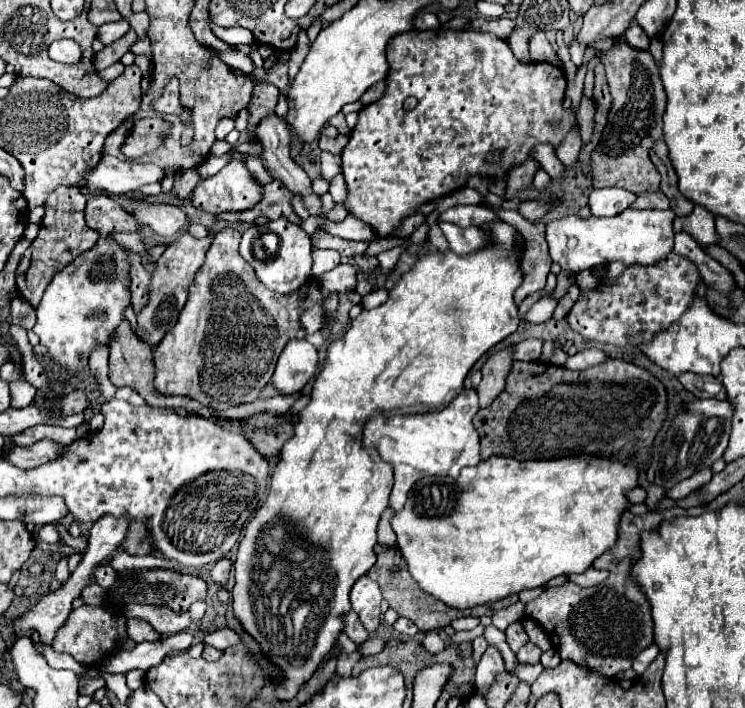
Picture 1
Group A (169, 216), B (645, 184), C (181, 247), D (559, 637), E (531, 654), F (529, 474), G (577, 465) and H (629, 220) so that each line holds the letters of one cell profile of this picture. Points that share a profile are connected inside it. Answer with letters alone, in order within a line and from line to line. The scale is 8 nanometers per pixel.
A
B
C
D
E
F G
H

